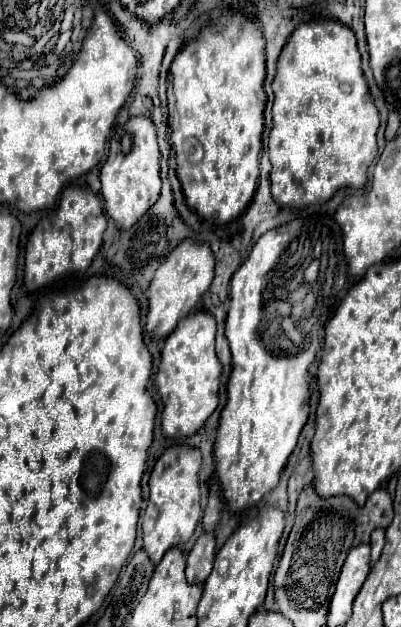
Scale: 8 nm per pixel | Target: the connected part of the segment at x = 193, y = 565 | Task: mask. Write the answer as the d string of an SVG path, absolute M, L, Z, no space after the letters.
M204 532L192 550L188 552L188 564L186 564L186 578L188 582L204 582L208 574L212 572L212 562L216 556L216 538L214 532Z

